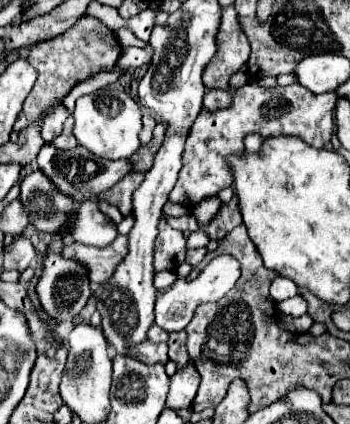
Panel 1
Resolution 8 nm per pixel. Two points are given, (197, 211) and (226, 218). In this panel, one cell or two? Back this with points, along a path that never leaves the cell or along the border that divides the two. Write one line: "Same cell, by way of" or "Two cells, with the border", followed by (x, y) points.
Two cells, with the border (201, 227), (207, 226), (212, 221), (214, 216), (218, 213), (218, 210), (220, 210), (220, 206), (222, 206), (223, 204)

